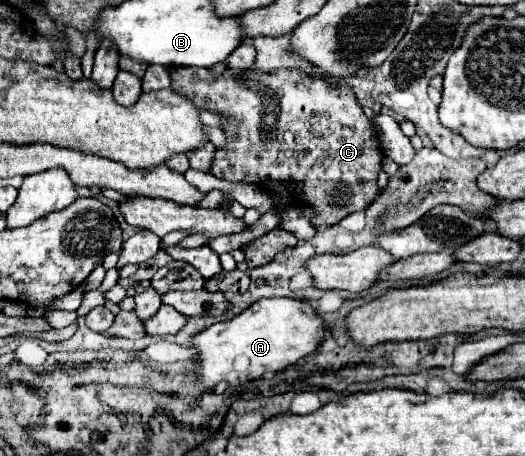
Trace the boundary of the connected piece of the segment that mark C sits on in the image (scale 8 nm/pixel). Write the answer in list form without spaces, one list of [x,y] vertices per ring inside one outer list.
[[[173,66],[169,68],[171,72],[171,88],[177,90],[179,94],[191,98],[199,108],[203,106],[205,110],[213,110],[213,112],[223,112],[231,118],[229,122],[229,128],[225,128],[223,132],[227,134],[227,146],[225,148],[217,148],[215,152],[215,164],[213,164],[213,170],[211,174],[219,176],[219,178],[225,178],[225,180],[231,180],[231,182],[247,182],[247,184],[259,184],[263,180],[277,180],[277,182],[283,182],[285,188],[289,188],[293,194],[297,194],[305,204],[313,206],[317,210],[315,218],[313,218],[313,224],[315,226],[333,226],[333,224],[339,224],[345,216],[357,212],[357,210],[365,210],[377,196],[377,174],[381,172],[381,150],[377,152],[377,138],[375,138],[375,128],[371,126],[371,120],[363,114],[361,106],[357,104],[355,100],[355,94],[341,86],[341,88],[333,88],[329,84],[325,84],[323,80],[319,78],[309,78],[307,74],[299,72],[299,70],[279,70],[275,74],[257,74],[257,72],[251,72],[251,70],[243,70],[243,72],[233,72],[233,70],[225,70],[223,74],[219,76],[213,76],[209,70],[195,70],[195,68],[185,68],[185,66]]]

